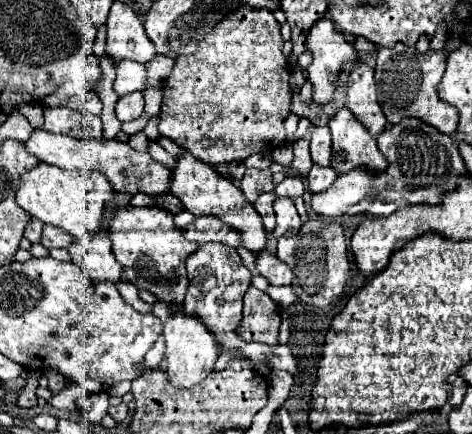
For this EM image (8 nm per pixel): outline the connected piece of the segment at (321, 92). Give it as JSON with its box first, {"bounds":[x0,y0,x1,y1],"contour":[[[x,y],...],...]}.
{"bounds":[306,19,358,105],"contour":[[[328,19],[318,21],[318,23],[310,29],[306,47],[308,47],[308,51],[312,51],[312,57],[314,57],[314,61],[310,63],[307,69],[308,81],[311,82],[313,88],[312,101],[314,101],[316,105],[330,103],[330,101],[332,101],[332,95],[334,95],[334,91],[336,91],[336,83],[338,83],[338,77],[340,77],[342,65],[348,63],[348,61],[358,61],[358,53],[356,53],[356,49],[344,39],[344,35],[332,25],[332,21],[328,21]]]}

